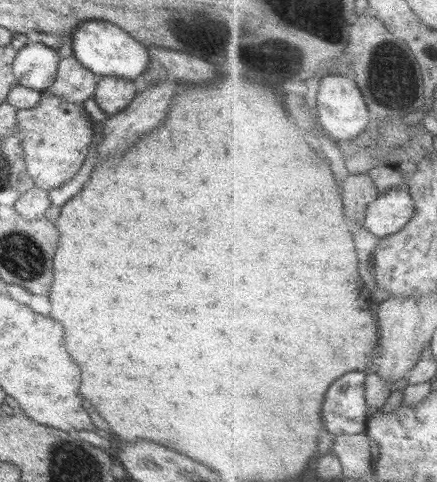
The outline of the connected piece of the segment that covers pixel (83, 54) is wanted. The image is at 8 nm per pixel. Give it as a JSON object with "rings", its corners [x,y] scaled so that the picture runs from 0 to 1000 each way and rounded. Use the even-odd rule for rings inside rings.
{"rings":[[[197,41],[183,50],[183,58],[174,58],[165,79],[167,118],[227,160],[263,158],[309,166],[320,156],[334,156],[334,143],[350,135],[339,129],[336,95],[252,46]]]}

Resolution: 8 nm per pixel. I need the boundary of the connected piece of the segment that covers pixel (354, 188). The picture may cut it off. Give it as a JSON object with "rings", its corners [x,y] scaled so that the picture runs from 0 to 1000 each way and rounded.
{"rings":[[[831,359],[801,365],[796,378],[783,382],[785,394],[792,394],[792,444],[801,456],[838,461],[842,427],[872,409],[858,378],[847,361]]]}

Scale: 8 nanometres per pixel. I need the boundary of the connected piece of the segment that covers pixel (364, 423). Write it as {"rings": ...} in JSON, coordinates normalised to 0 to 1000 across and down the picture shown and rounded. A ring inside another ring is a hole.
{"rings":[[[812,768],[776,784],[755,803],[739,861],[748,896],[769,909],[792,900],[833,900],[844,890],[842,782],[838,770]]]}

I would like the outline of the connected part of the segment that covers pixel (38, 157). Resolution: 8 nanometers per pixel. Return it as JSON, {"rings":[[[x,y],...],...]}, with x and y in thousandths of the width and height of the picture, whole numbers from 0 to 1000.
{"rings":[[[98,189],[87,220],[41,226],[37,268],[55,313],[62,361],[87,390],[108,398],[158,380],[185,351],[220,268],[220,253],[188,214],[151,212],[128,195]]]}

